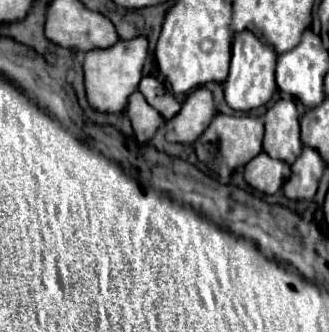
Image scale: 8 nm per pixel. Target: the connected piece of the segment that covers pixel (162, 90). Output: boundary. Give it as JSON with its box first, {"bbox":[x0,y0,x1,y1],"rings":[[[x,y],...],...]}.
{"bbox":[139,76,181,120],"rings":[[[145,76],[139,84],[139,90],[143,92],[143,96],[147,98],[147,102],[165,118],[169,120],[171,116],[175,116],[181,108],[181,104],[177,102],[177,98],[173,94],[167,92],[167,88],[155,80],[153,76]]]}

